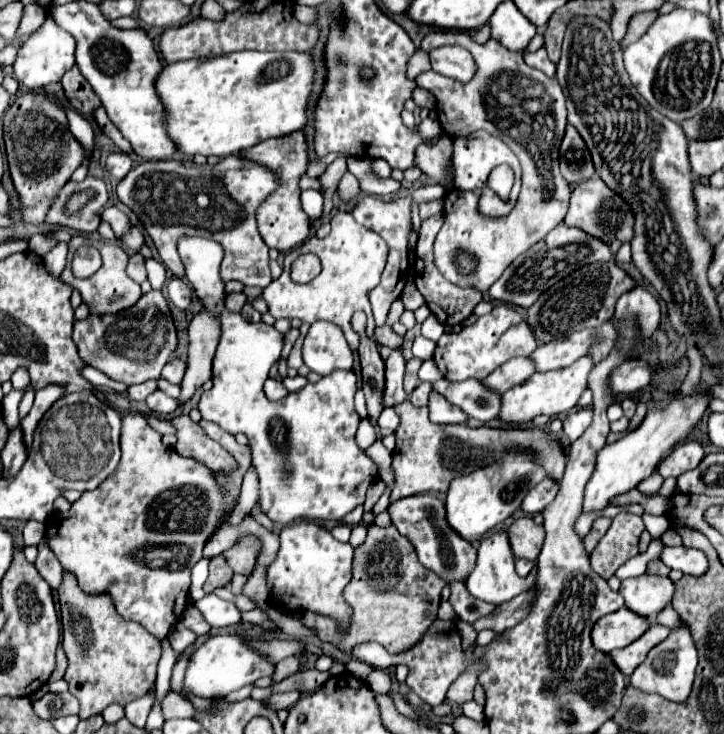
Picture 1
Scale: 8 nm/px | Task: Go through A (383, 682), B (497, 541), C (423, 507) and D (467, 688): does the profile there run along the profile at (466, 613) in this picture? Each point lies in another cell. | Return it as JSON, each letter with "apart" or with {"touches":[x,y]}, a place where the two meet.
{"A":"apart","B":{"touches":[476,596]},"C":{"touches":[456,579]},"D":"apart"}

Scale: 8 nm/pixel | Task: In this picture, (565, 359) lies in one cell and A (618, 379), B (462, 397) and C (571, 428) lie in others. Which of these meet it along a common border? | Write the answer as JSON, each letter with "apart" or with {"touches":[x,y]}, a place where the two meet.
{"A":"apart","B":"apart","C":"apart"}

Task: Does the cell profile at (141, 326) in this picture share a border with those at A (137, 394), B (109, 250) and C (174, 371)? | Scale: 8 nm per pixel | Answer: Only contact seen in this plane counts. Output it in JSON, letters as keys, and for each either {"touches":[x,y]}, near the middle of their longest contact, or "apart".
{"A":{"touches":[142,382]},"B":{"touches":[117,311]},"C":{"touches":[164,366]}}

